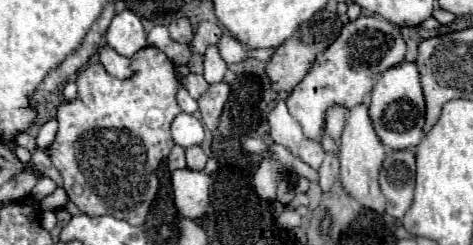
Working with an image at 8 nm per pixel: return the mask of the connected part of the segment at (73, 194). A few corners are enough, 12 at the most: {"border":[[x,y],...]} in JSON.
{"border":[[100,62],[58,108],[50,160],[92,218],[142,226],[158,192],[178,76]]}

